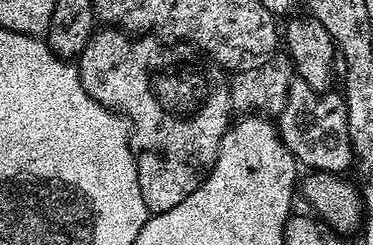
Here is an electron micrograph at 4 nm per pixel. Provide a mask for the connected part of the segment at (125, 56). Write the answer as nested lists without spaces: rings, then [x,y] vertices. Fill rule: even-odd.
[[[97,29],[79,55],[77,66],[81,85],[87,90],[89,97],[110,107],[112,111],[122,113],[129,120],[131,152],[135,155],[135,164],[137,169],[143,167],[143,171],[147,171],[147,175],[143,175],[147,183],[141,186],[141,197],[145,205],[159,203],[159,207],[173,209],[173,205],[181,205],[181,201],[185,201],[189,193],[199,188],[201,177],[206,176],[215,164],[223,134],[228,129],[233,112],[229,79],[226,74],[223,76],[224,68],[220,64],[208,61],[189,43],[162,43],[159,39],[162,38],[151,33],[132,37],[122,29]],[[137,117],[165,117],[167,133],[179,133],[179,143],[163,143],[163,131],[155,133],[153,137],[151,133],[137,133]]]

